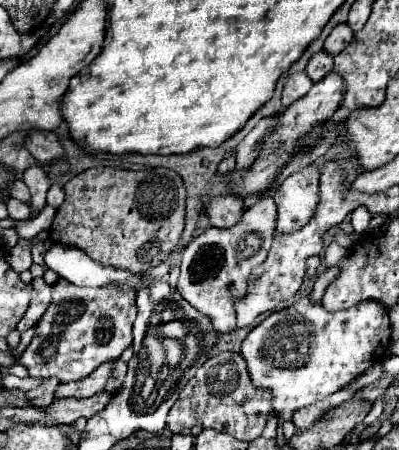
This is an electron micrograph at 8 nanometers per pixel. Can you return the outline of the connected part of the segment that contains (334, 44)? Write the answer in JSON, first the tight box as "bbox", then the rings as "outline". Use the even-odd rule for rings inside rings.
{"bbox":[324,24,354,56],"outline":[[[338,24],[338,26],[330,32],[330,36],[326,38],[324,50],[334,56],[334,54],[338,54],[340,50],[344,50],[344,48],[352,42],[352,38],[354,38],[354,34],[352,34],[350,26],[348,26],[348,24]]]}

